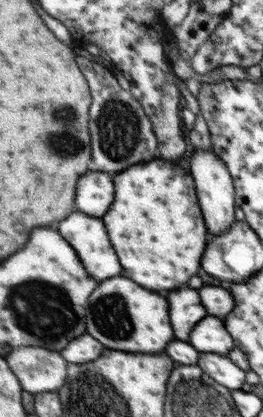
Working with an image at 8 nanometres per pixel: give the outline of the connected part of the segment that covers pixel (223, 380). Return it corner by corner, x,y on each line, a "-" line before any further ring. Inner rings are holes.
203,354
203,358
197,364
203,368
205,374
230,391
241,390
245,382
245,372
242,367
239,367
228,355

